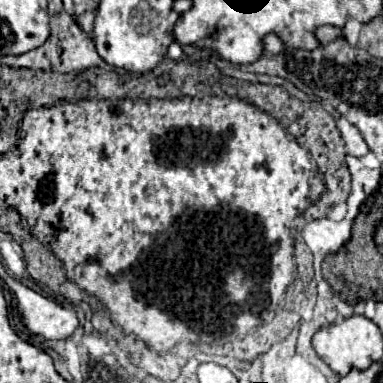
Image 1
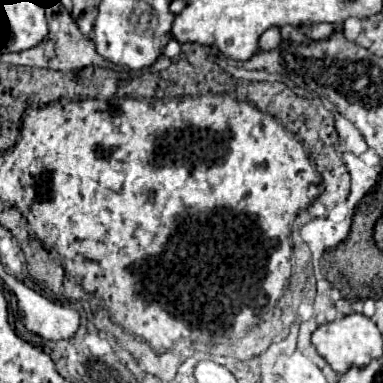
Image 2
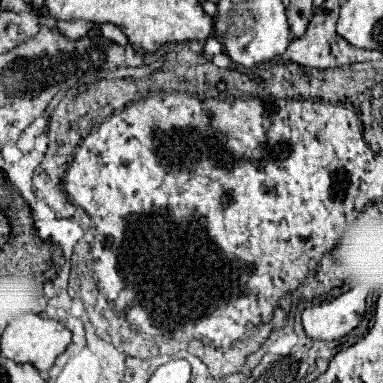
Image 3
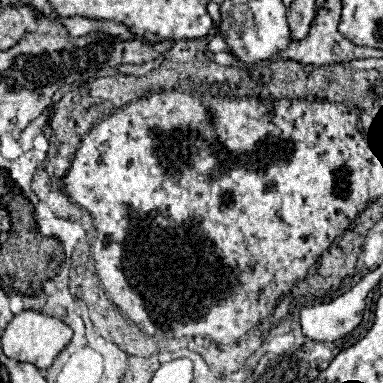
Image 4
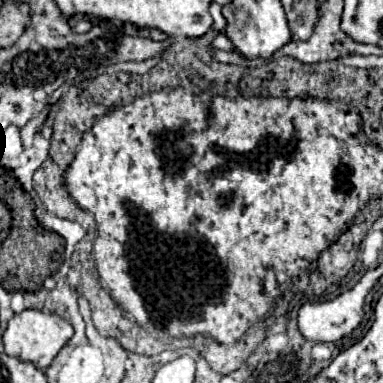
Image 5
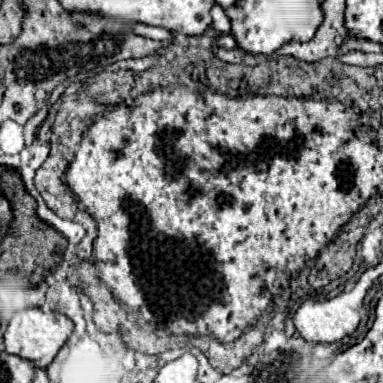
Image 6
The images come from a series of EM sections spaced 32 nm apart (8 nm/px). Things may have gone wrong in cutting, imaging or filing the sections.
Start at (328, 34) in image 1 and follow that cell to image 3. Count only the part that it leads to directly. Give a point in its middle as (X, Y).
(74, 30)

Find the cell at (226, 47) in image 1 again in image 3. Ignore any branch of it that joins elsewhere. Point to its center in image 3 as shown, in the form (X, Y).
(158, 3)

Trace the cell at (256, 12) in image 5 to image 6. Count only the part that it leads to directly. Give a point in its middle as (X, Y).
(258, 21)

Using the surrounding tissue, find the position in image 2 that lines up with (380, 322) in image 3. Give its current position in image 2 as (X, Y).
(2, 322)

